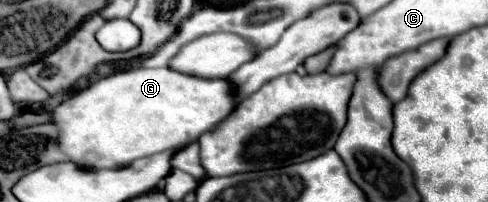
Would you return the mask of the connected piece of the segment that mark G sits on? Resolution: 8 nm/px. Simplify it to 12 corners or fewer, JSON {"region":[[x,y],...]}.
{"region":[[170,68],[100,78],[50,112],[102,170],[196,142],[228,82]]}

